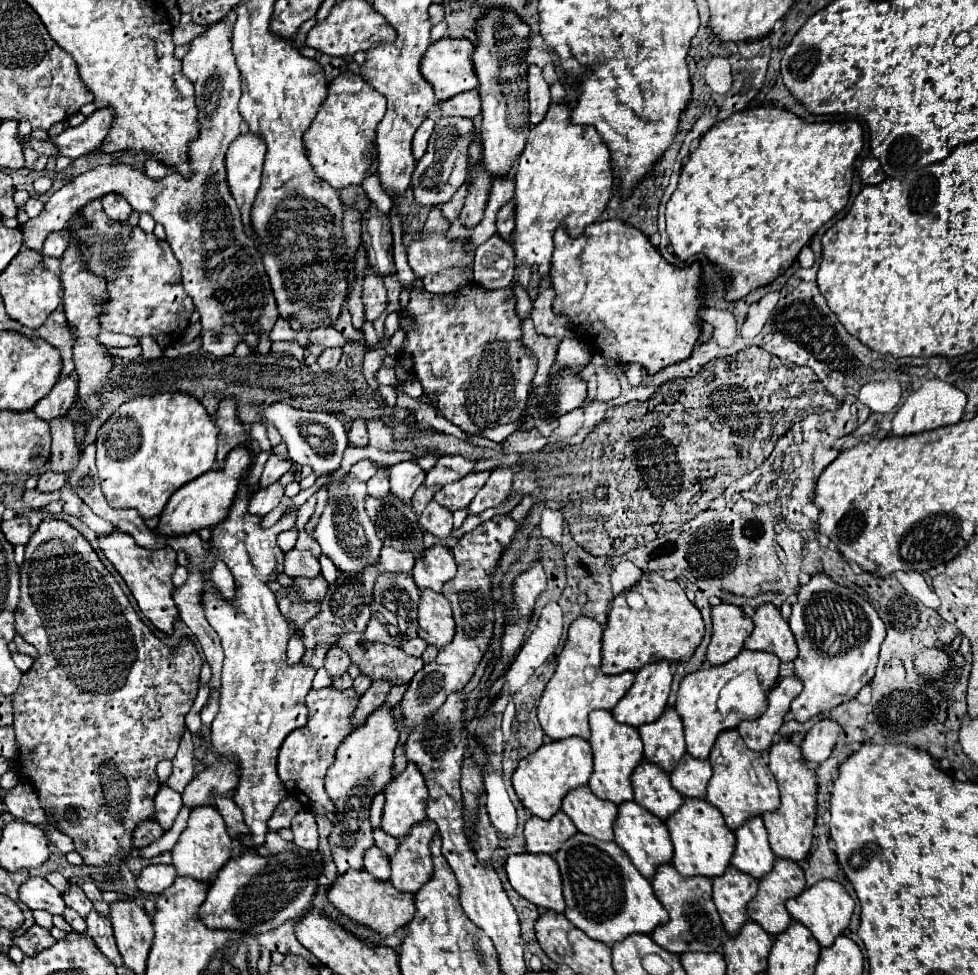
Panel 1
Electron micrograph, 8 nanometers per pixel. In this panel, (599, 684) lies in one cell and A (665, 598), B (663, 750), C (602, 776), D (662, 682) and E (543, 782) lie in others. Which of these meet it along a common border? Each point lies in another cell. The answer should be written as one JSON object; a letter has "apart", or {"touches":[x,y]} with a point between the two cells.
{"A":{"touches":[602,659]},"B":"apart","C":{"touches":[588,721]},"D":{"touches":[625,692]},"E":{"touches":[570,737]}}

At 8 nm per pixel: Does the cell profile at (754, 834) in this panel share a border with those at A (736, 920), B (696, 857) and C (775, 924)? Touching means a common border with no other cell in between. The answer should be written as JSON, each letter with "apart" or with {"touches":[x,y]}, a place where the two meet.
{"A":{"touches":[743,872]},"B":{"touches":[734,847]},"C":{"touches":[768,871]}}

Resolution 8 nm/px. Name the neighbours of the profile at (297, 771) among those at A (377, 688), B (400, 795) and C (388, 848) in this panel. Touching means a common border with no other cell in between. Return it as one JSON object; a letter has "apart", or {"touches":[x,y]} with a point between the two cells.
{"A":{"touches":[352,712]},"B":"apart","C":"apart"}

